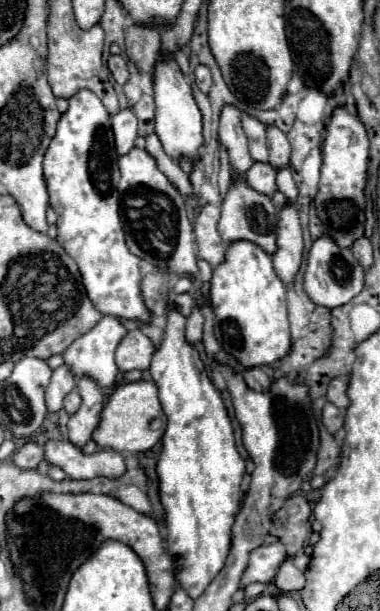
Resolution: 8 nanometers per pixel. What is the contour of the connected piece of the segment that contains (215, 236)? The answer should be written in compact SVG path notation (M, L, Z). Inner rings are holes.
M205 205L199 217L195 219L195 237L197 237L197 251L199 259L205 259L211 267L217 267L225 261L227 243L223 243L221 235L217 233L219 223L219 207L217 205Z

